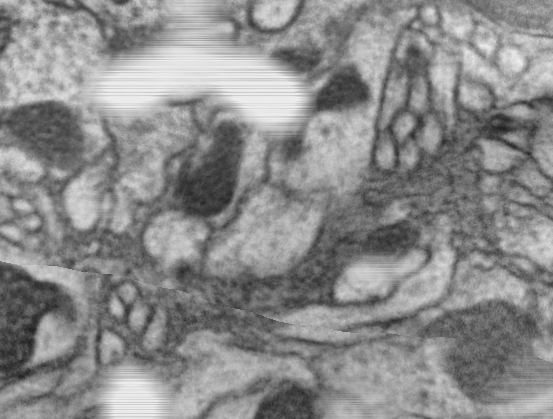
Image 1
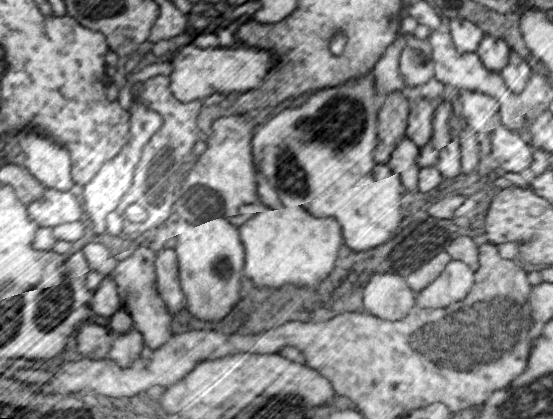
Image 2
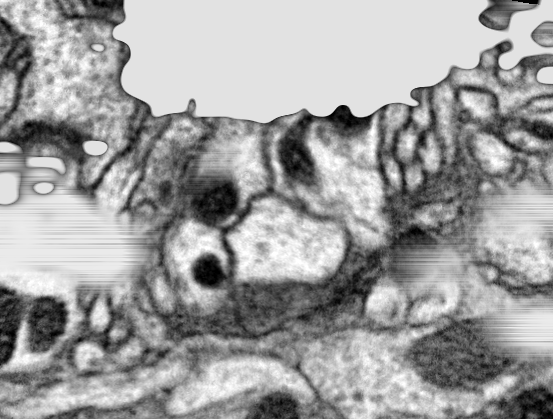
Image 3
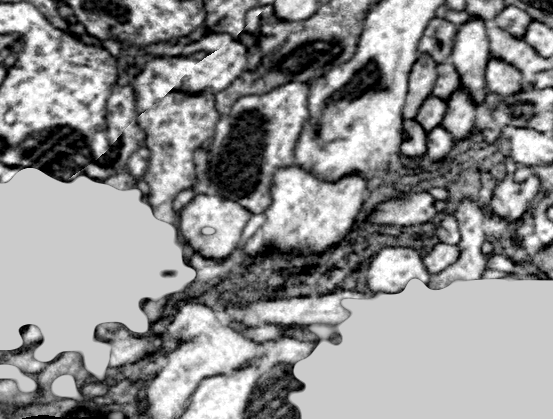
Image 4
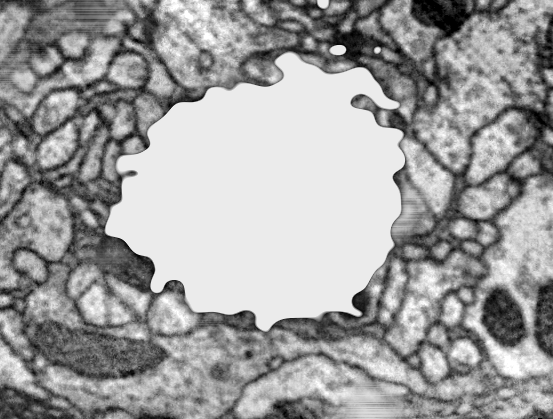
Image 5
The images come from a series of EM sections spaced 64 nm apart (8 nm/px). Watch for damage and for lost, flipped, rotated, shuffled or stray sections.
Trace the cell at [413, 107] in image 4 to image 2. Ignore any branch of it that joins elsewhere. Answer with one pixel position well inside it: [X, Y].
[393, 116]

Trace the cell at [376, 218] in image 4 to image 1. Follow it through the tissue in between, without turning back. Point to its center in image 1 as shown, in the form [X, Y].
[397, 212]

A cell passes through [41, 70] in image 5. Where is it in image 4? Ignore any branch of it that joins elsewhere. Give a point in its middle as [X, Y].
[516, 21]

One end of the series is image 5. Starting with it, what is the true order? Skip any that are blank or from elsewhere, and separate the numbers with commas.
5, 2, 3, 1, 4

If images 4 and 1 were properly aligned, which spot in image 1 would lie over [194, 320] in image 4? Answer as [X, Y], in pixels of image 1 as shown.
[200, 339]

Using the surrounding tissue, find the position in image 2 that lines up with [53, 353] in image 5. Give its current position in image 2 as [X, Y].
[500, 337]

